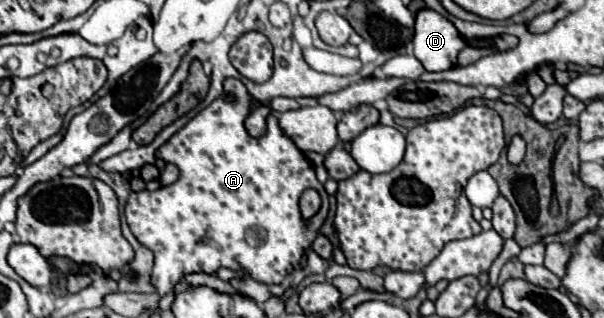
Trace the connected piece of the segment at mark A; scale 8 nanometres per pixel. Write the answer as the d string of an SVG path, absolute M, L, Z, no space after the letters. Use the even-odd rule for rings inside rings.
M227 78L227 80L223 82L223 90L225 90L225 94L229 94L229 92L235 94L235 98L237 98L235 104L225 102L223 96L219 96L219 98L213 100L205 110L201 110L193 120L189 120L179 132L175 132L175 134L157 150L157 154L155 154L155 156L159 156L161 160L171 162L171 164L175 164L175 166L179 168L179 172L181 172L179 180L173 182L171 186L159 188L159 190L155 190L155 192L149 192L149 190L131 192L131 196L129 196L129 200L127 200L127 206L125 206L125 218L127 218L127 224L129 224L131 232L135 234L135 238L137 238L143 246L147 246L149 250L153 250L153 254L155 254L155 266L153 266L153 272L151 272L151 284L153 284L153 288L159 292L159 296L165 296L167 292L171 292L173 286L185 276L185 272L209 272L209 274L213 274L219 266L225 266L225 268L231 268L231 270L243 270L243 272L251 274L253 280L263 282L263 284L279 284L287 274L291 274L295 268L299 268L303 254L311 248L313 240L317 238L317 234L319 234L319 230L321 230L321 226L325 224L327 214L329 214L329 194L325 192L323 184L317 180L315 170L313 170L311 162L305 158L305 154L299 152L299 148L295 148L295 144L291 144L291 140L287 140L287 136L283 136L283 130L279 128L277 116L275 116L275 114L267 116L267 134L265 134L265 136L261 136L261 138L251 138L251 136L247 134L243 122L245 122L245 118L251 114L253 96L251 96L249 90L245 88L245 84L243 84L241 80L237 80L237 78ZM307 188L317 190L319 196L321 196L321 200L323 200L323 204L321 204L321 210L317 212L317 216L315 216L313 220L303 222L303 220L299 218L299 206L297 206L297 202L299 202L299 196L301 196Z

